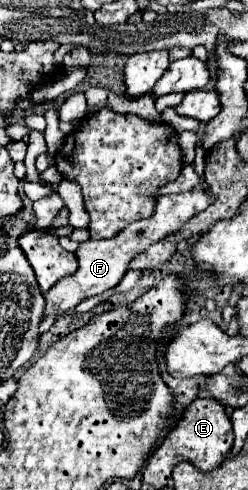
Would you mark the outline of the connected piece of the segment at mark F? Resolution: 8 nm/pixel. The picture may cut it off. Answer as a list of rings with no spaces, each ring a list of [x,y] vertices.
[[[181,192],[181,194],[171,194],[171,196],[159,196],[157,200],[157,212],[151,218],[145,220],[137,220],[133,224],[129,224],[127,228],[123,228],[119,234],[115,234],[109,240],[87,240],[81,242],[75,256],[79,262],[79,268],[73,276],[67,276],[63,280],[59,280],[49,292],[45,292],[45,316],[49,314],[53,316],[61,316],[67,310],[75,308],[79,302],[83,302],[85,298],[103,294],[105,290],[111,290],[119,284],[119,280],[123,278],[123,274],[127,272],[129,262],[145,252],[151,244],[179,232],[179,228],[191,218],[195,216],[195,212],[201,212],[203,208],[207,208],[213,202],[213,196],[209,192]]]

